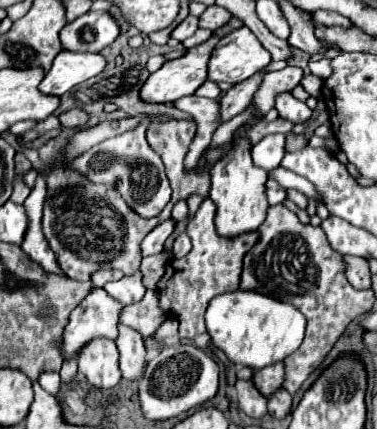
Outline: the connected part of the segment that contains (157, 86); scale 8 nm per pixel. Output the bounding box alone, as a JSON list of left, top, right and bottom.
[139,18,243,102]

